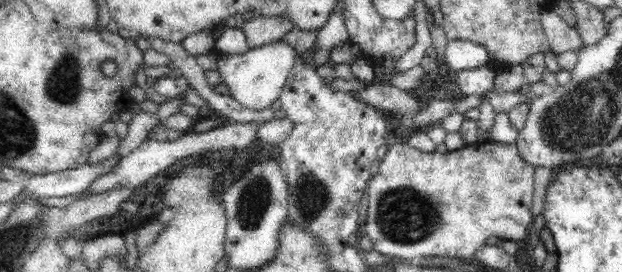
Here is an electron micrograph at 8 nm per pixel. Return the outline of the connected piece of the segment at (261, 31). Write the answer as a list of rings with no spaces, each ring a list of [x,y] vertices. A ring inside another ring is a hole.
[[[256,16],[244,22],[242,29],[251,48],[282,40],[295,25],[286,16]]]

